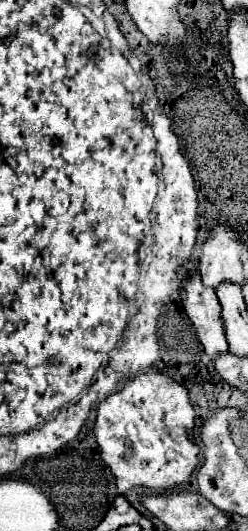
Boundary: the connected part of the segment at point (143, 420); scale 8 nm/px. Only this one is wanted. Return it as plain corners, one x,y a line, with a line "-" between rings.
151,369
151,373
131,377
121,391
111,393
99,403
93,433
101,449
101,459
111,467
117,477
117,489
123,495
133,487
165,491
185,483
197,465
199,453
193,427
195,411
185,385

